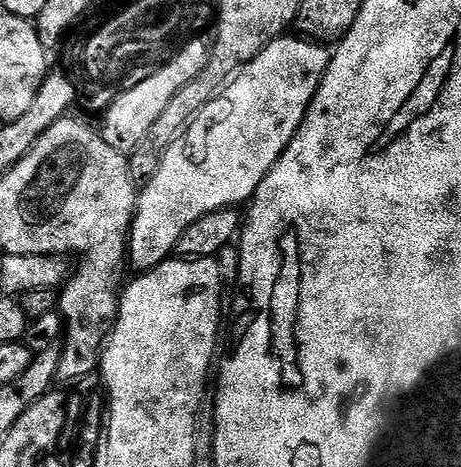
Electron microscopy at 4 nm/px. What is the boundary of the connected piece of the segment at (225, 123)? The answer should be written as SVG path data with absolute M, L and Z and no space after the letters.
M283 37L267 45L267 47L234 78L234 82L228 85L228 89L224 89L224 93L220 97L216 97L216 101L212 101L212 105L208 105L208 109L204 109L200 113L200 117L196 117L196 121L192 121L192 129L188 129L186 136L172 144L162 155L162 160L156 169L156 173L152 177L152 181L145 183L138 193L138 208L134 211L134 224L130 226L130 246L128 248L128 259L133 266L134 263L136 266L142 267L140 269L153 269L161 266L163 260L169 258L175 252L178 241L183 233L198 221L200 217L204 217L213 211L218 211L225 207L237 208L239 206L238 203L244 202L243 204L245 204L247 201L253 200L260 181L264 181L266 174L273 169L278 158L284 153L286 146L293 141L296 133L302 127L302 122L308 113L310 103L314 100L316 89L322 84L322 78L330 64L331 52L327 50L323 44L313 42L305 37L290 38L291 37Z

